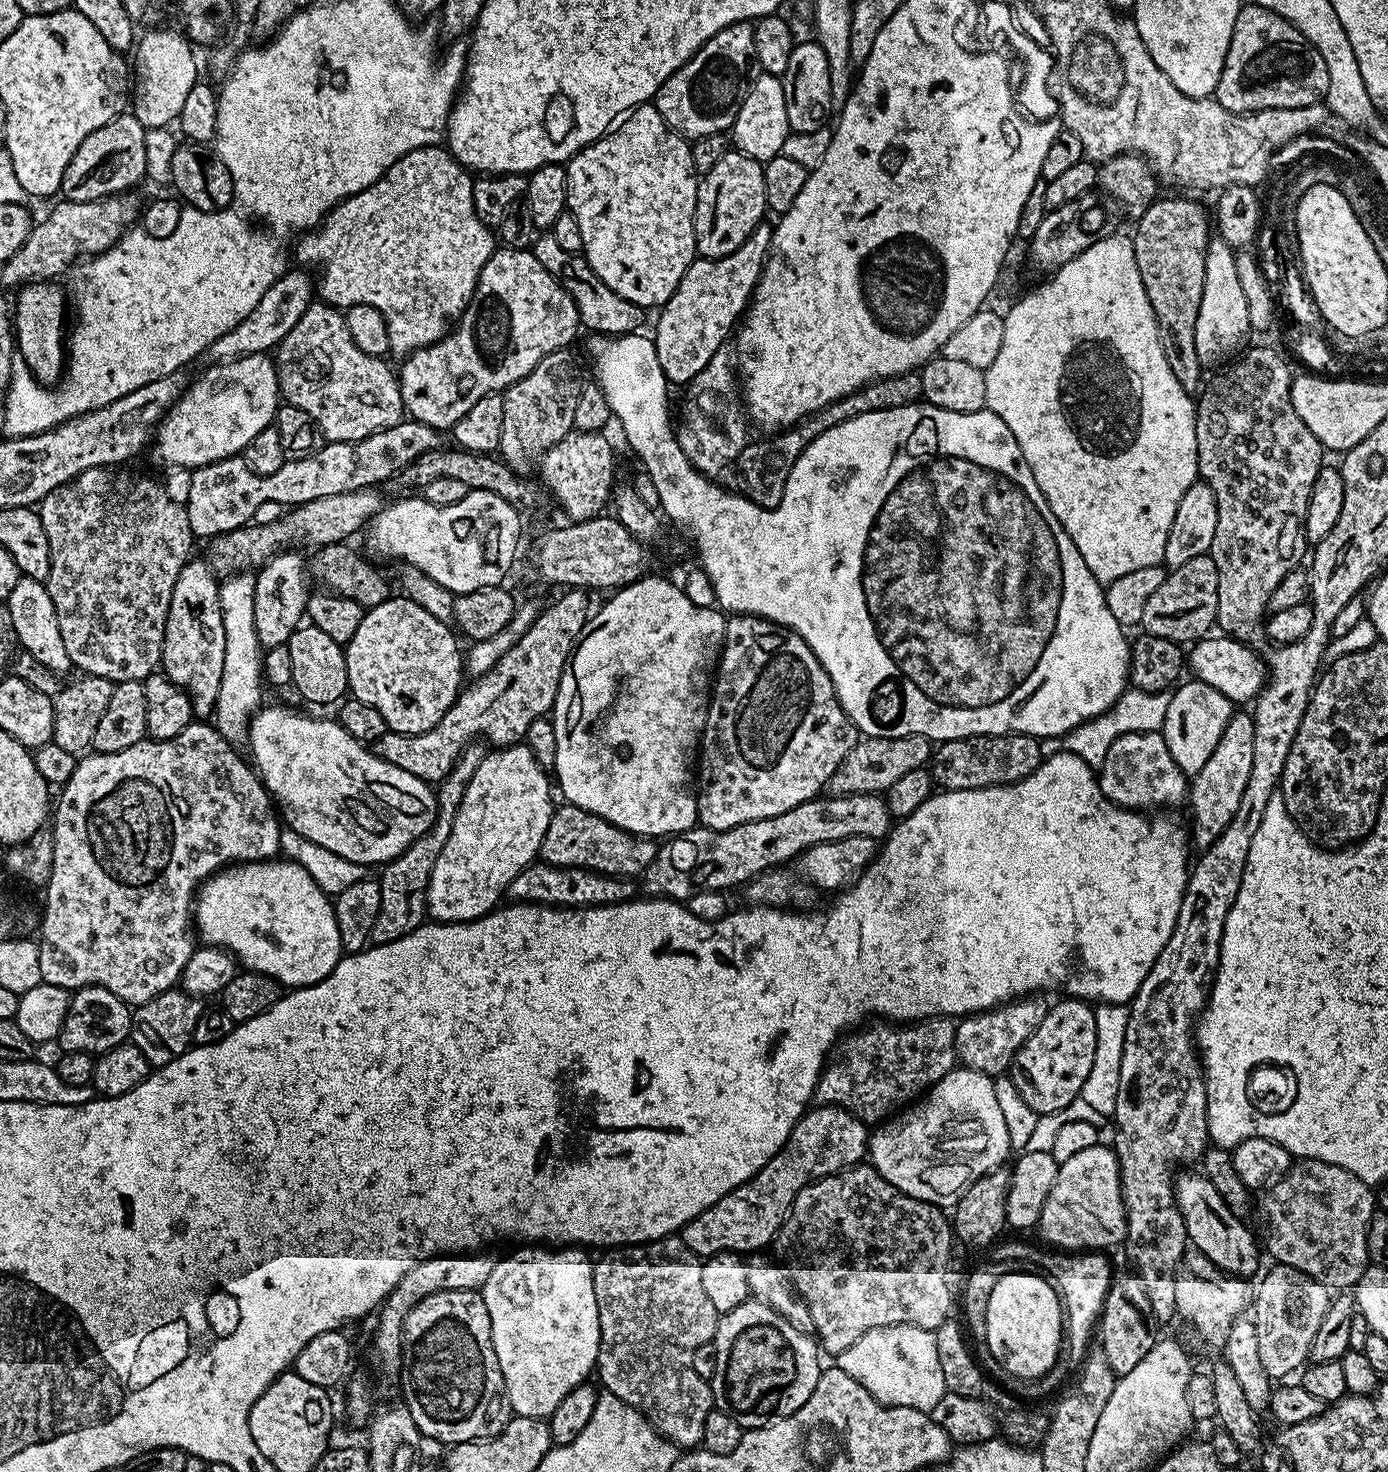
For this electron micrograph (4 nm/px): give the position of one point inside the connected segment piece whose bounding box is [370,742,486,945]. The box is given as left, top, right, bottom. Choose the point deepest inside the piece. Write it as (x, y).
(404, 884)

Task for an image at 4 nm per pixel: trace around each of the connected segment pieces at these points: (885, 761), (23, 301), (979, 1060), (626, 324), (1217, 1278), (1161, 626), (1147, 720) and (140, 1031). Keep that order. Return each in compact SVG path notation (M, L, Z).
M864 736L857 739L854 750L850 750L850 754L846 754L842 766L838 766L838 770L832 775L831 791L836 794L847 794L849 792L887 793L888 788L894 786L894 782L898 782L898 778L902 778L902 774L925 767L931 761L933 751L933 741L927 740L924 736L903 736L902 738Z
M33 282L23 285L15 293L16 300L14 296L14 344L18 349L19 359L26 362L33 376L45 386L55 385L66 368L66 292L56 284L59 283Z
M1033 994L1021 996L1019 1000L1009 1000L1007 1004L999 1004L987 1012L978 1012L963 1017L956 1024L956 1058L963 1067L978 1070L982 1074L999 1078L1012 1067L1018 1050L1046 1022L1050 1004L1043 995Z
M550 234L537 235L530 250L534 258L538 258L538 262L542 262L542 266L546 266L546 270L550 270L552 277L570 294L580 314L581 325L585 329L589 328L590 331L596 332L592 334L611 338L627 336L630 332L640 332L643 329L645 309L614 294L614 290L610 290L610 286L606 286L606 282L602 282L602 278L594 274L588 260L580 252L562 250L562 246L558 246L558 238Z
M1185 1252L1174 1282L1174 1302L1179 1319L1184 1319L1210 1347L1223 1349L1226 1338L1230 1338L1230 1326L1234 1326L1237 1318L1245 1315L1253 1303L1254 1288L1248 1284L1251 1283L1247 1279L1223 1272L1200 1252Z
M1211 554L1190 558L1183 566L1171 569L1165 575L1162 586L1146 598L1146 611L1143 612L1139 627L1149 636L1175 640L1177 644L1184 646L1189 642L1195 642L1201 637L1207 637L1213 631L1218 614L1218 566L1214 566L1214 558Z
M1127 687L1124 693L1114 702L1114 706L1110 706L1093 720L1087 720L1085 724L1079 724L1074 730L1070 730L1065 736L1059 737L1058 744L1061 749L1070 754L1074 754L1078 758L1082 758L1082 762L1086 762L1093 768L1099 770L1102 762L1106 758L1106 750L1110 750L1110 742L1114 742L1114 738L1122 738L1122 734L1134 734L1135 732L1158 732L1165 727L1164 719L1168 716L1168 711L1174 708L1174 700L1172 704L1171 691L1167 692L1142 692L1134 687Z
M175 988L160 992L150 1002L133 1009L130 1030L131 1043L146 1054L151 1067L164 1067L188 1051L193 1043L193 1032L204 1011L203 1001Z

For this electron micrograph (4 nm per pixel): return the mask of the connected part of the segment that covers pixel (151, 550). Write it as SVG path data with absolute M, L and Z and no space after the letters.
M115 467L110 468L91 468L86 470L82 474L78 474L70 482L66 482L62 486L58 486L54 490L50 490L50 494L46 494L46 498L41 500L38 505L38 511L40 517L42 518L42 527L46 529L46 538L50 541L50 574L46 581L46 587L48 593L50 594L50 602L54 602L54 614L58 614L58 630L62 630L62 646L66 646L66 654L70 654L70 662L72 663L72 668L78 670L81 673L87 674L89 676L101 676L107 680L113 682L119 682L121 680L138 680L145 681L149 676L153 675L161 667L162 661L160 655L164 649L164 617L166 613L170 610L170 598L174 594L174 586L178 582L178 574L182 570L182 566L188 563L190 557L193 555L192 543L194 543L194 537L192 531L190 530L190 518L188 517L188 509L183 504L174 502L174 498L170 498L170 494L166 494L163 483L158 479L151 480L148 476L139 476L136 472L124 472L128 470L117 470Z

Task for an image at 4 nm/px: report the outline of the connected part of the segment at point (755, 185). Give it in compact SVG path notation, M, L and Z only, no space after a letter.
M739 150L725 151L724 156L710 171L703 173L696 185L696 213L694 214L694 230L696 231L696 251L703 259L717 260L726 254L734 254L742 242L746 242L752 233L761 227L760 219L766 216L766 182L764 166L761 161L745 156Z

